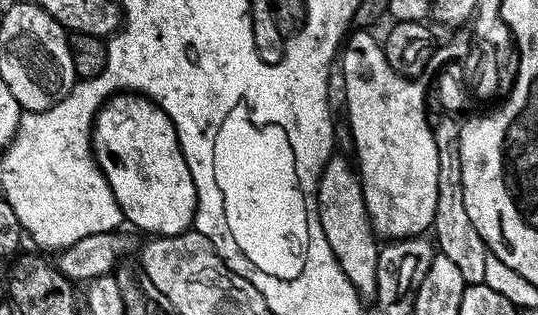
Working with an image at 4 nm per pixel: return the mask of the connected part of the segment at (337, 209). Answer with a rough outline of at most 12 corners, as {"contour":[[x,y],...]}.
{"contour":[[339,154],[323,166],[317,217],[360,297],[377,285],[381,243],[362,178]]}

